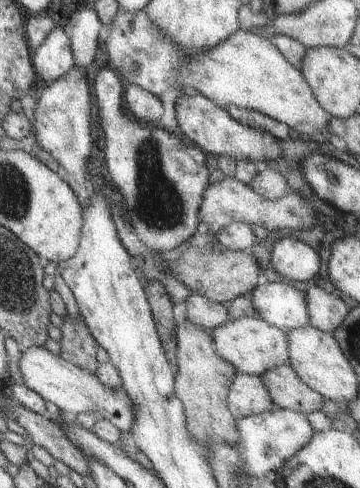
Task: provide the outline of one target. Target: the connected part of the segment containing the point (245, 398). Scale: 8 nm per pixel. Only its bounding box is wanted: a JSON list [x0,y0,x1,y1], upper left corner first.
[227,373,276,420]

